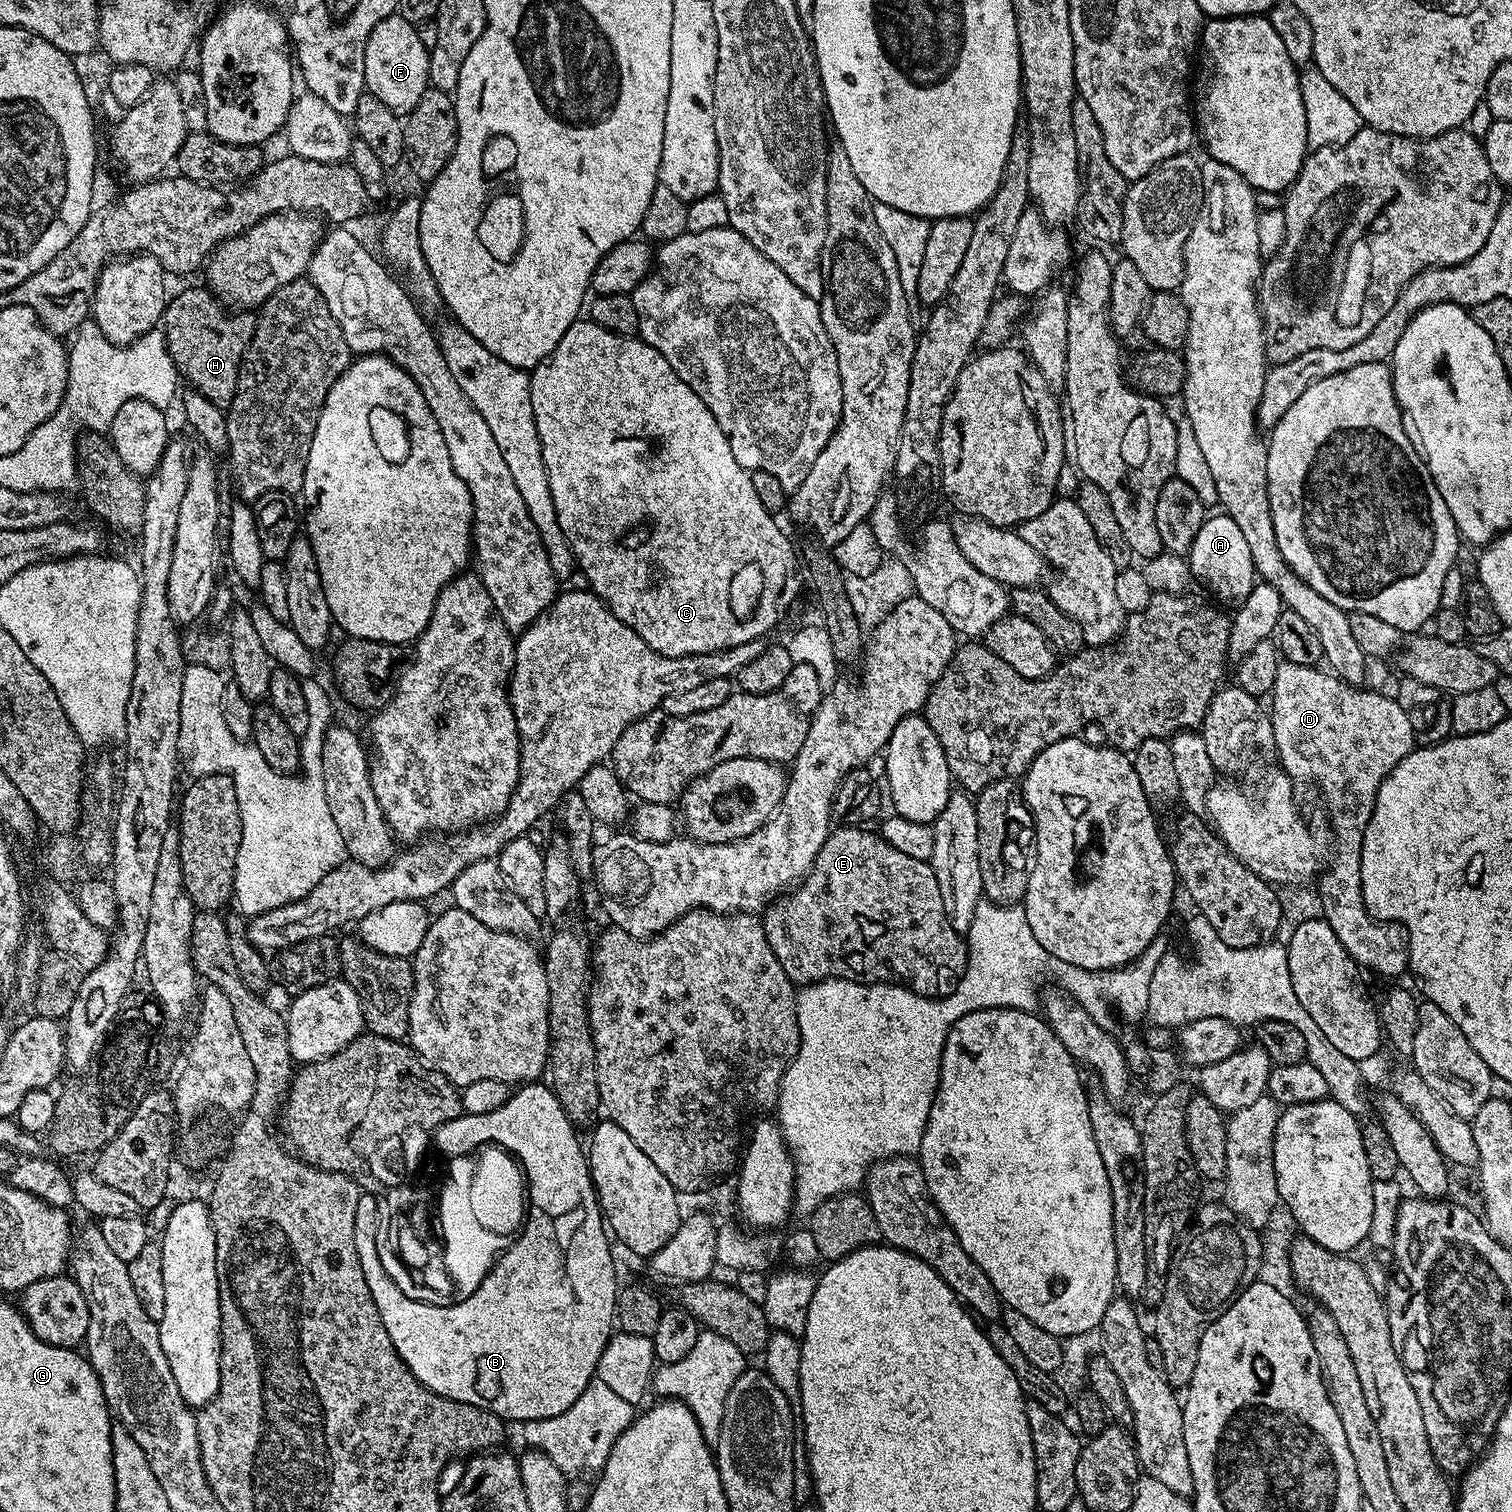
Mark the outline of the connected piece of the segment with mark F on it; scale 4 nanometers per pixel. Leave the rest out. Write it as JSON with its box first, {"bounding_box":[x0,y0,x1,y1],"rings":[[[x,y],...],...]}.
{"bounding_box":[364,15,430,114],"rings":[[[390,15],[382,22],[378,22],[378,26],[368,35],[366,50],[364,51],[364,87],[367,95],[375,103],[384,104],[391,112],[397,114],[411,112],[412,107],[422,99],[425,92],[429,91],[430,88],[428,79],[430,55],[428,56],[428,48],[424,45],[423,38],[416,33],[416,28],[417,25],[404,15]]]}

